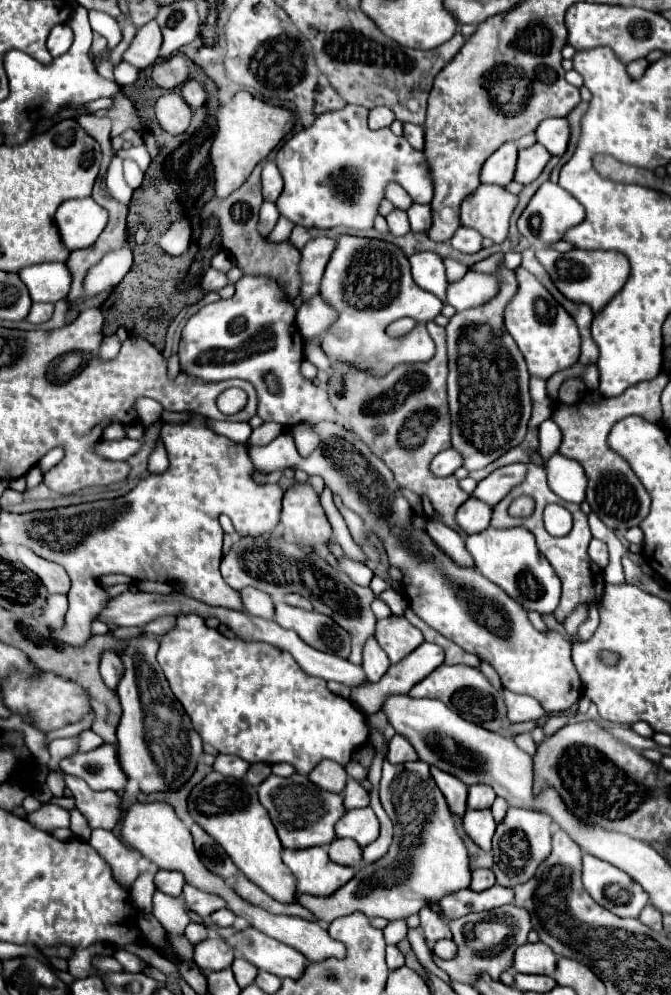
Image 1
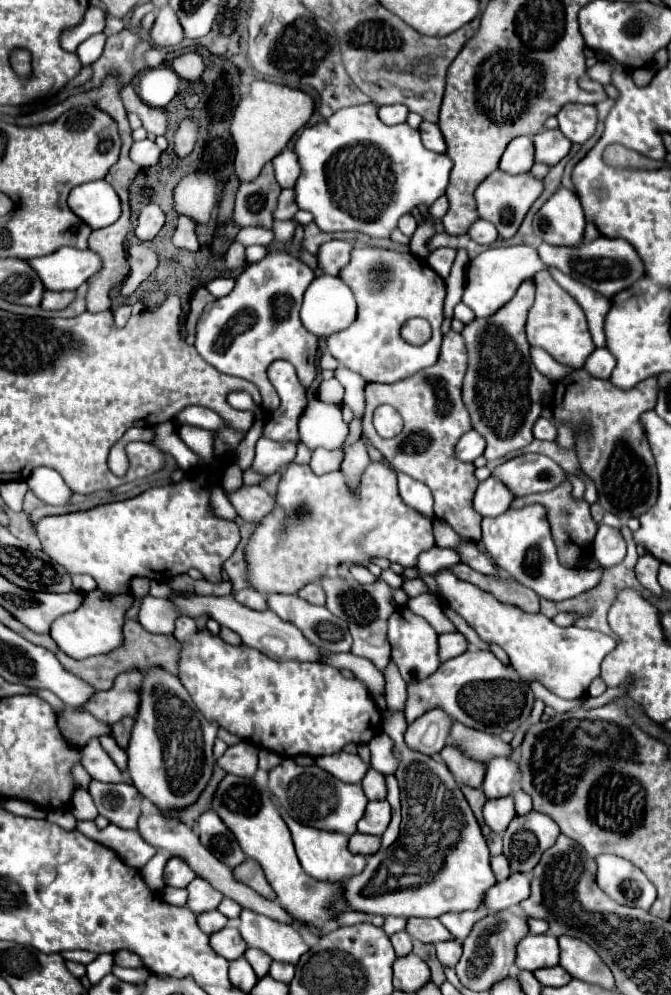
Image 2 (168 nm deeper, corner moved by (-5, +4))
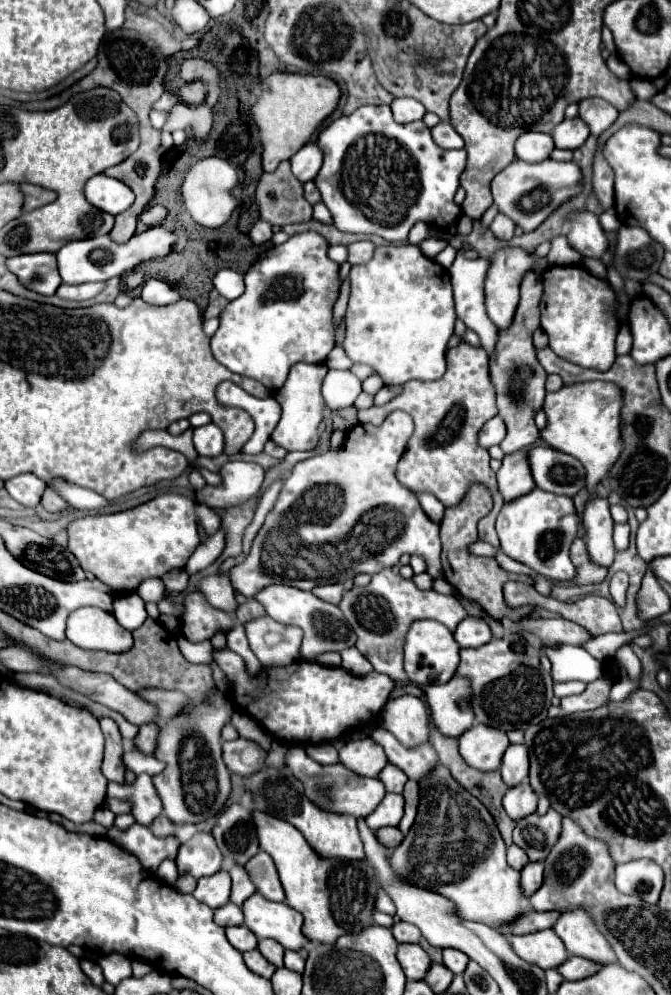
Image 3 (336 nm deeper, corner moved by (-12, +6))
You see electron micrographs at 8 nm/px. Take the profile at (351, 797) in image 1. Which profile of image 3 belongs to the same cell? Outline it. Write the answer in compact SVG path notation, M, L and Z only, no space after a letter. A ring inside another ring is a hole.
M387 765L387 767L379 773L379 781L385 785L385 791L387 791L387 793L401 793L407 777L403 775L401 769Z

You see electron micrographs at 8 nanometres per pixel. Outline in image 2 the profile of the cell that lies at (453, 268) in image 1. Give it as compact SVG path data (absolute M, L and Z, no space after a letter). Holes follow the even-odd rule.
M460 249L458 255L456 255L456 261L454 261L454 265L452 265L452 273L450 273L450 277L446 279L448 297L446 297L446 305L444 305L444 317L450 317L450 319L452 319L452 309L454 309L454 305L460 303L460 299L462 299L468 261L470 261L470 259L468 259L468 253L466 253L464 249Z

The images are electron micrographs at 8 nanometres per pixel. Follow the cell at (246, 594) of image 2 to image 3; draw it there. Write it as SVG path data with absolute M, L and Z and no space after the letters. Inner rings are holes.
M247 599L245 603L241 603L237 607L237 617L241 623L245 623L253 617L263 617L263 615L265 615L265 607L257 599Z

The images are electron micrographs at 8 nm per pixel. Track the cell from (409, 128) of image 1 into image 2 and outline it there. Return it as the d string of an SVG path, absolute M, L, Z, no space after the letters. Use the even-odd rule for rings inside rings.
M422 121L420 133L422 133L422 143L426 145L426 149L436 151L436 153L446 153L446 143L444 143L442 131L440 131L440 127L436 123Z

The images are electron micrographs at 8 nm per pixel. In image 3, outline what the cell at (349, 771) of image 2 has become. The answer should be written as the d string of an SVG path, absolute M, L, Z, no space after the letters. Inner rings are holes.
M367 737L343 745L339 749L339 763L343 763L361 777L377 777L379 771L387 765L387 759L383 747Z

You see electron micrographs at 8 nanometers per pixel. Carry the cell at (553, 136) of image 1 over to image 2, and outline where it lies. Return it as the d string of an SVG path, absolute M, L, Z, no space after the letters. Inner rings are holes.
M566 105L558 113L560 131L572 141L572 143L584 143L590 139L596 131L598 123L598 111L594 105Z

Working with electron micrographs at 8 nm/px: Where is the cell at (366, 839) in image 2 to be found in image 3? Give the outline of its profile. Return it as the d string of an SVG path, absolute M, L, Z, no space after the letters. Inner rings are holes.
M385 827L385 829L377 829L377 831L375 831L375 835L377 835L379 843L383 843L387 849L397 847L397 845L401 843L401 839L403 839L403 835L401 835L401 831L399 831L397 827Z

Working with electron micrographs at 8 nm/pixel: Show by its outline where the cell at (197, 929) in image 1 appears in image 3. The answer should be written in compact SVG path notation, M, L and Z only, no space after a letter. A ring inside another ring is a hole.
M227 903L219 909L215 909L215 923L221 923L221 927L231 927L231 925L241 925L243 923L243 911L241 907L233 907L233 903Z

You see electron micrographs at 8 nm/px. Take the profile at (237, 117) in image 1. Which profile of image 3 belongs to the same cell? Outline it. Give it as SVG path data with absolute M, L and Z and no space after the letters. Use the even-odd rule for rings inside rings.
M273 73L263 79L263 93L251 107L251 119L259 129L261 143L261 167L263 171L275 171L285 159L291 159L313 135L325 117L333 113L339 101L339 87L333 79L295 75L295 73Z

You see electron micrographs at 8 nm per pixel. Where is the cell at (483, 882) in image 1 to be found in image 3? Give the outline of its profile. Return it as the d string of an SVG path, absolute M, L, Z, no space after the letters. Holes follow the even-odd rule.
M511 845L511 847L507 849L507 863L509 863L509 867L521 871L521 869L527 865L527 861L529 861L529 859L527 859L525 851L521 851L517 845Z

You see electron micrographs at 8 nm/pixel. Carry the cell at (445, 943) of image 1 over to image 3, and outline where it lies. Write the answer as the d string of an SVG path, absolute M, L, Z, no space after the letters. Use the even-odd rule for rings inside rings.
M443 949L443 965L445 965L447 969L451 969L455 975L459 975L459 973L465 971L467 961L469 961L469 957L463 955L463 951L457 951L457 949Z

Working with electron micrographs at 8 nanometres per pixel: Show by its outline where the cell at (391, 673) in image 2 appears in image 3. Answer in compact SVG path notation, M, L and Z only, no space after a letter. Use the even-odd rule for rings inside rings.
M411 695L389 699L381 711L379 723L407 747L415 747L429 737L427 705L423 699Z

